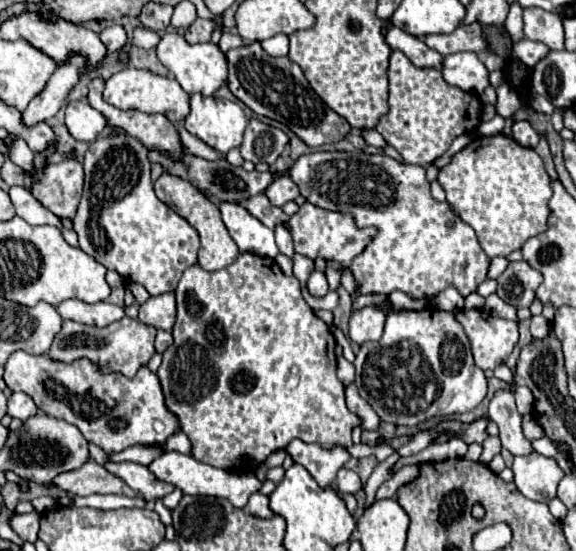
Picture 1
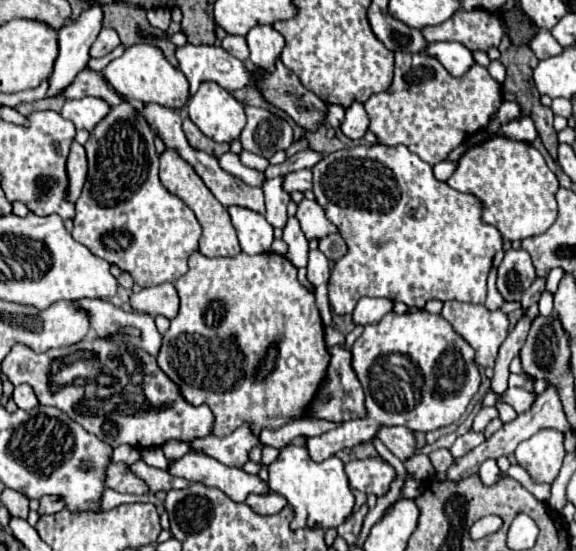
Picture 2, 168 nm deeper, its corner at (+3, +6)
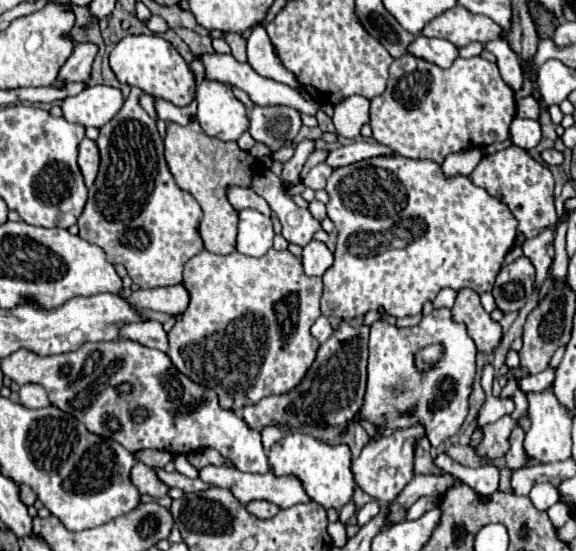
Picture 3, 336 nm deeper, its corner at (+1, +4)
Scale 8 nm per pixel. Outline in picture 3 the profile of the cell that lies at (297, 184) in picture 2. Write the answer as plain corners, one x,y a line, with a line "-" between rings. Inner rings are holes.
318,163
318,165
312,167
310,173
302,179
302,183
304,183
306,187
314,189
314,191
324,189
324,187
326,187
326,179
328,179
330,173
332,173
332,169
330,169
326,163

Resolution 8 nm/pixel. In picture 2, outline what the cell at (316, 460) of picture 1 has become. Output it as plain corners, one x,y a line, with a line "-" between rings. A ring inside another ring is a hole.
416,311
410,315
388,313
380,323
366,325
364,333
358,337
358,341
352,347
352,367
366,393
364,399
366,417
344,421
336,429
324,435
310,437
306,447
314,461
324,461
336,455
340,449
356,447
364,441
370,441
376,437
378,429
382,427
404,425
412,431
428,433
452,425
464,415
470,399
480,387
480,373
474,363
474,349
452,329
452,325
442,315
432,315
428,311

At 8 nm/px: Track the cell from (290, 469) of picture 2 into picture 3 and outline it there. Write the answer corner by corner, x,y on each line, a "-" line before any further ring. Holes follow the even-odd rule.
286,433
268,453
270,469
276,477
294,475
310,501
322,505
324,509
342,509
352,501
354,495
354,475
350,471
350,449
346,445
330,447
304,433

